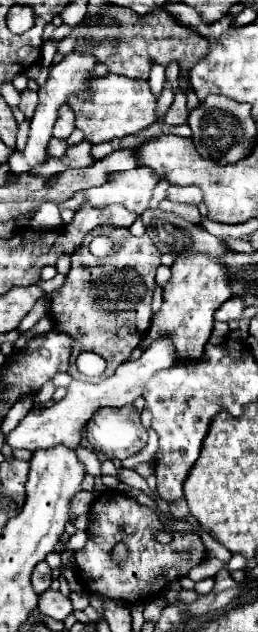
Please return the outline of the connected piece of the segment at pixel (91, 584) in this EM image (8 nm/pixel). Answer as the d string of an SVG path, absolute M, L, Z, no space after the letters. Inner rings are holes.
M96 498L90 508L88 532L92 538L82 550L76 552L76 570L82 576L88 590L100 590L104 596L132 604L144 596L154 596L164 590L164 586L180 576L186 576L190 568L204 560L204 546L196 534L172 534L170 544L160 544L154 532L160 528L156 514L148 514L146 506L138 506L132 498ZM116 542L128 546L128 560L124 564L114 564L108 554ZM184 556L190 556L184 560Z

